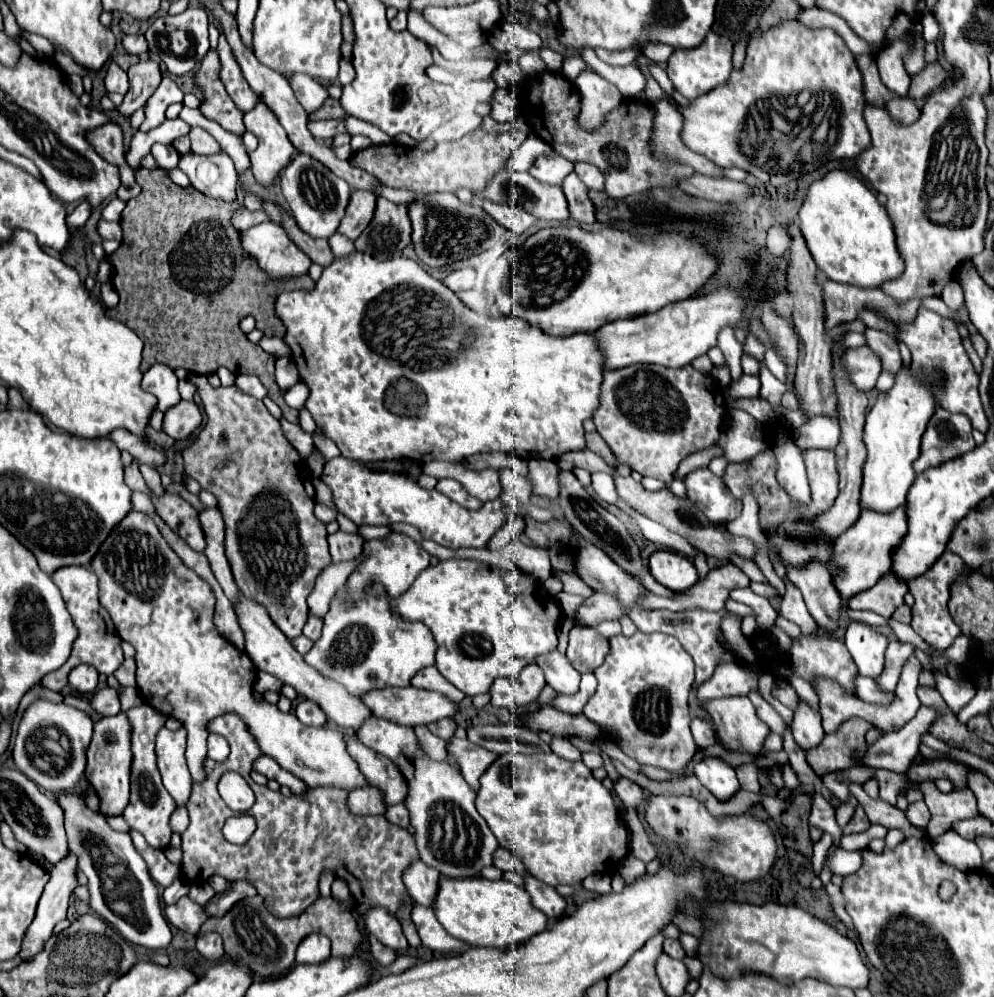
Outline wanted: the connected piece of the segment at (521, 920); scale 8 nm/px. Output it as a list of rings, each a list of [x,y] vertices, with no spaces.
[[[442,877],[432,909],[442,927],[452,937],[468,943],[470,947],[494,947],[506,951],[510,947],[526,943],[530,937],[550,927],[548,917],[532,905],[530,895],[506,879],[490,881],[482,877],[472,877],[456,881]]]

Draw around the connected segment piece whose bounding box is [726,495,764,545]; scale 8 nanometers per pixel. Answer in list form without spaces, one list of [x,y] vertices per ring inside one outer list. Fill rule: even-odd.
[[[744,495],[742,503],[744,503],[744,509],[742,509],[740,517],[734,519],[732,523],[728,523],[726,529],[730,533],[748,535],[758,545],[762,545],[764,543],[764,533],[760,531],[760,525],[758,525],[758,503],[756,503],[756,499],[752,495]]]

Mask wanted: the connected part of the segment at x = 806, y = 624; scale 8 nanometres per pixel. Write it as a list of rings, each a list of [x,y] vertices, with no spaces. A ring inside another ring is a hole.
[[[784,579],[784,585],[786,585],[786,593],[780,603],[780,615],[786,617],[788,621],[794,621],[806,635],[808,635],[808,631],[816,631],[818,625],[812,619],[812,615],[808,615],[808,609],[804,605],[800,589],[794,583],[790,583],[788,579]]]

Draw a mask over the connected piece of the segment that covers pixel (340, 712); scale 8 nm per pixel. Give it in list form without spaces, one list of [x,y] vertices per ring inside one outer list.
[[[240,595],[240,603],[236,605],[236,615],[238,615],[238,623],[246,637],[246,655],[254,661],[254,667],[258,671],[266,671],[266,673],[278,677],[282,683],[292,685],[300,697],[306,697],[306,699],[318,703],[318,707],[326,713],[328,721],[342,729],[358,731],[366,723],[366,719],[372,715],[372,711],[368,711],[368,707],[358,697],[344,691],[344,687],[340,687],[340,683],[320,675],[320,671],[310,667],[304,661],[304,657],[292,647],[290,639],[272,623],[272,619],[268,617],[266,609],[260,603],[244,599]]]

